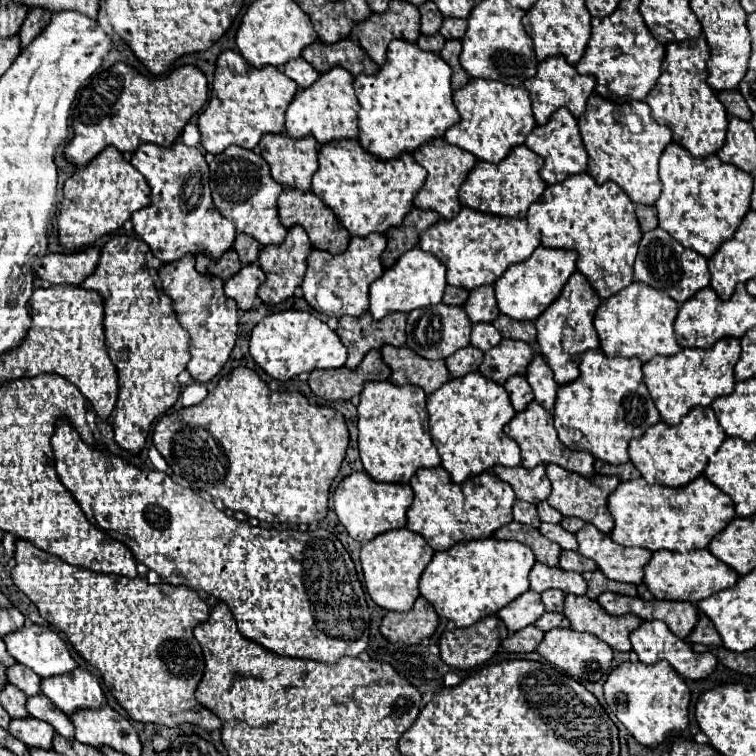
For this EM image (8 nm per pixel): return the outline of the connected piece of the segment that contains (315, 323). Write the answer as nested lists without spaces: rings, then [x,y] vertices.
[[[282,310],[258,322],[250,334],[250,354],[254,362],[276,380],[290,380],[314,368],[340,368],[346,362],[346,346],[324,322],[302,310]]]

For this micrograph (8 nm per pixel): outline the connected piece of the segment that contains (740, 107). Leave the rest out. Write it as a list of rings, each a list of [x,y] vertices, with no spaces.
[[[736,88],[734,90],[722,90],[722,92],[718,92],[718,98],[724,104],[728,116],[736,116],[736,118],[742,118],[746,122],[752,118],[752,112],[746,106],[746,100],[742,98],[742,94]]]

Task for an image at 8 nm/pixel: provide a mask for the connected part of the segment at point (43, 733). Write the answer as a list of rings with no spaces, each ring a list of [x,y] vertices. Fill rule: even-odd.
[[[32,716],[22,720],[12,720],[8,732],[20,742],[24,742],[28,748],[40,748],[40,750],[50,750],[56,734],[56,730],[48,722],[36,720]]]

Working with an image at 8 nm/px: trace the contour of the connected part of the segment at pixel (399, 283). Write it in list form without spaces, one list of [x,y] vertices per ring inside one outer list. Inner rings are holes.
[[[414,246],[402,254],[390,268],[384,270],[382,280],[370,284],[370,314],[374,320],[384,318],[390,312],[410,312],[414,308],[424,308],[438,304],[446,288],[446,270],[444,264],[434,258],[434,254],[424,252],[420,246]]]

